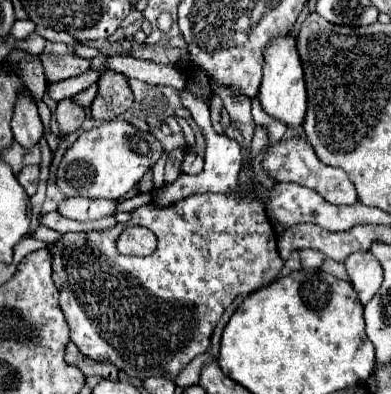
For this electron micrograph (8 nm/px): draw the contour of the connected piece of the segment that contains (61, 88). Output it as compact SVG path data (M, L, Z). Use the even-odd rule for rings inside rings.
M90 69L86 73L80 73L80 75L72 77L72 79L64 79L64 81L58 81L58 83L48 81L46 83L46 93L58 103L58 101L62 101L66 97L72 97L72 95L84 91L86 87L94 85L98 81L98 75L100 75L100 71Z

